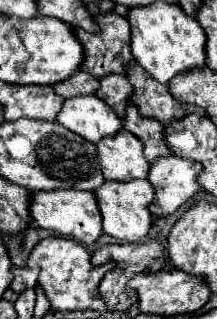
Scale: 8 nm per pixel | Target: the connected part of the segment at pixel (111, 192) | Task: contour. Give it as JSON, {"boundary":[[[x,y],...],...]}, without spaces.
{"boundary":[[[134,180],[134,182],[104,182],[102,188],[94,190],[98,200],[98,208],[102,214],[102,228],[108,236],[116,240],[140,242],[146,238],[150,228],[150,202],[154,198],[154,188],[148,180]]]}

